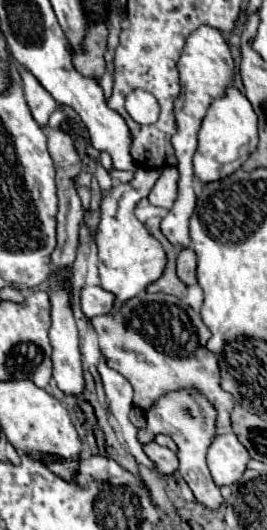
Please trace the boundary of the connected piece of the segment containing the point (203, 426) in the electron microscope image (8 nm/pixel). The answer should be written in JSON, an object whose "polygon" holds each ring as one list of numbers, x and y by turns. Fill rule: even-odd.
{"polygon":[[178,388,172,392,166,392,164,396,160,396,150,410,146,410,146,430,138,432,138,440,144,444,148,440,152,440,156,434,168,434,176,446,178,446,178,460,180,460,180,474,186,480,186,484,192,488,196,500,214,510,218,508,224,498,220,494,220,488,214,484,208,466,206,466,206,450,212,442,212,438,216,436,216,408,210,404,210,400,196,388]]}

